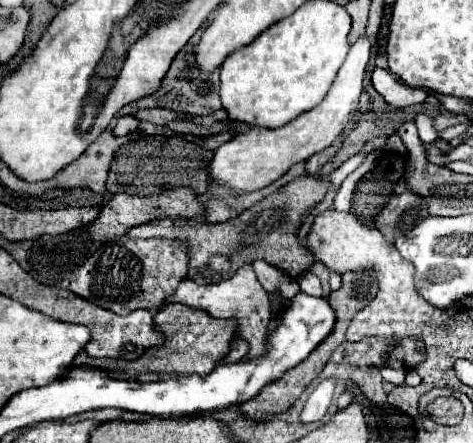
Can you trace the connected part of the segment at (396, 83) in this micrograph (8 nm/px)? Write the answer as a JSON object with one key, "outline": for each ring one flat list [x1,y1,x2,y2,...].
{"outline":[[375,69,373,71,373,87,377,89,379,95,385,97,385,101,393,107,407,107,407,105,415,105,415,103,423,103,427,99,427,91,425,89,417,89,417,87,409,87,405,83,401,83,391,71,387,69]]}

